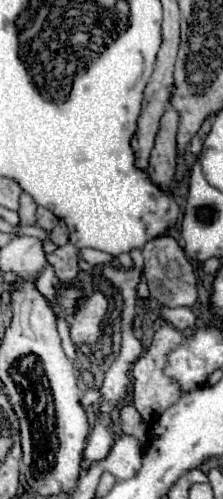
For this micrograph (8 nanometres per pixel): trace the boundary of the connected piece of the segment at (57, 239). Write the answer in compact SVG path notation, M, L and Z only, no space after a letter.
M61 220L55 229L48 234L48 240L50 240L50 242L54 242L54 244L61 244L61 246L69 242L68 229L63 220Z

